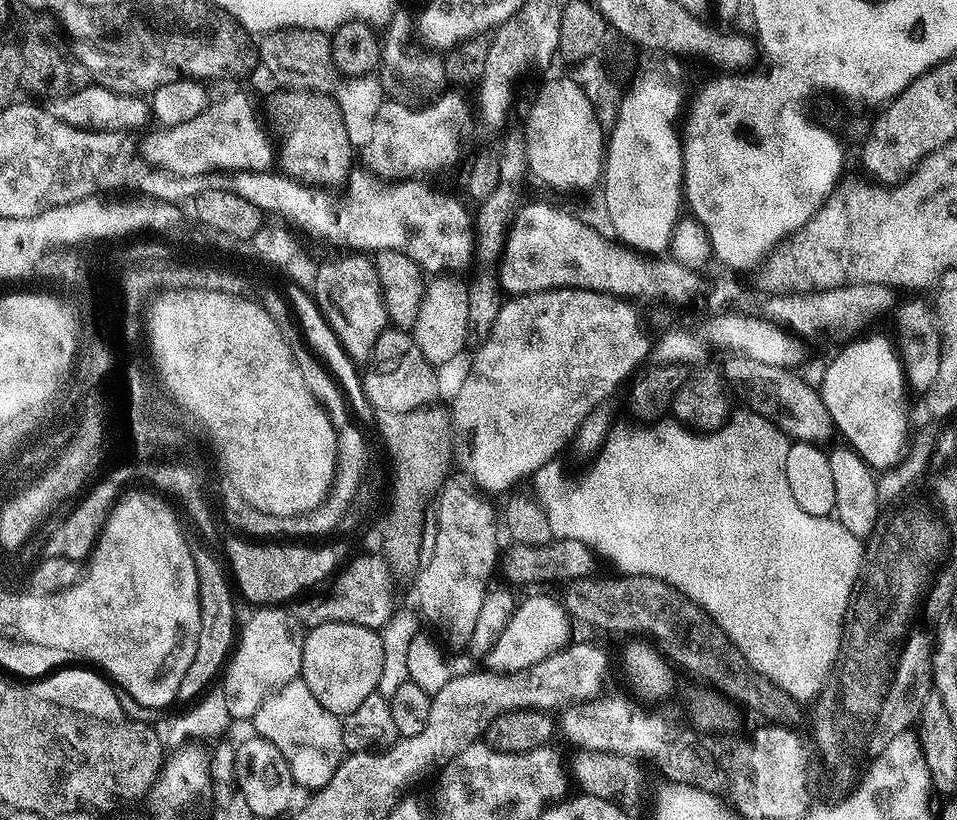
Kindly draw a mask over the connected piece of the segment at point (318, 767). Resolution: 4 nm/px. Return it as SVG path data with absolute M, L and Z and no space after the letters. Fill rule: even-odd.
M301 678L291 680L289 684L266 697L256 711L255 724L255 731L265 736L271 747L284 755L284 761L288 763L287 775L292 776L294 783L312 788L308 790L325 788L346 755L342 742L341 717L326 710Z

